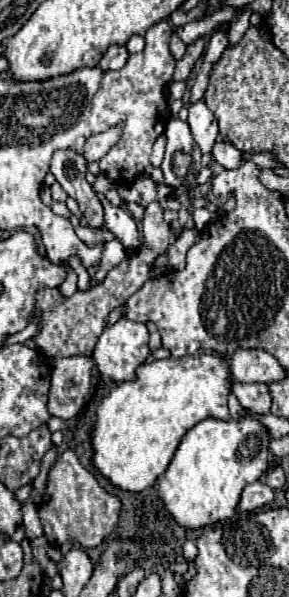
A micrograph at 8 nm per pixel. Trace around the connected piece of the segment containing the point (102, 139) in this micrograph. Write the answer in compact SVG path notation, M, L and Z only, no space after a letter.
M111 128L111 130L105 130L101 134L93 134L87 138L85 142L85 152L83 152L83 158L87 162L99 162L117 142L119 142L119 130Z

